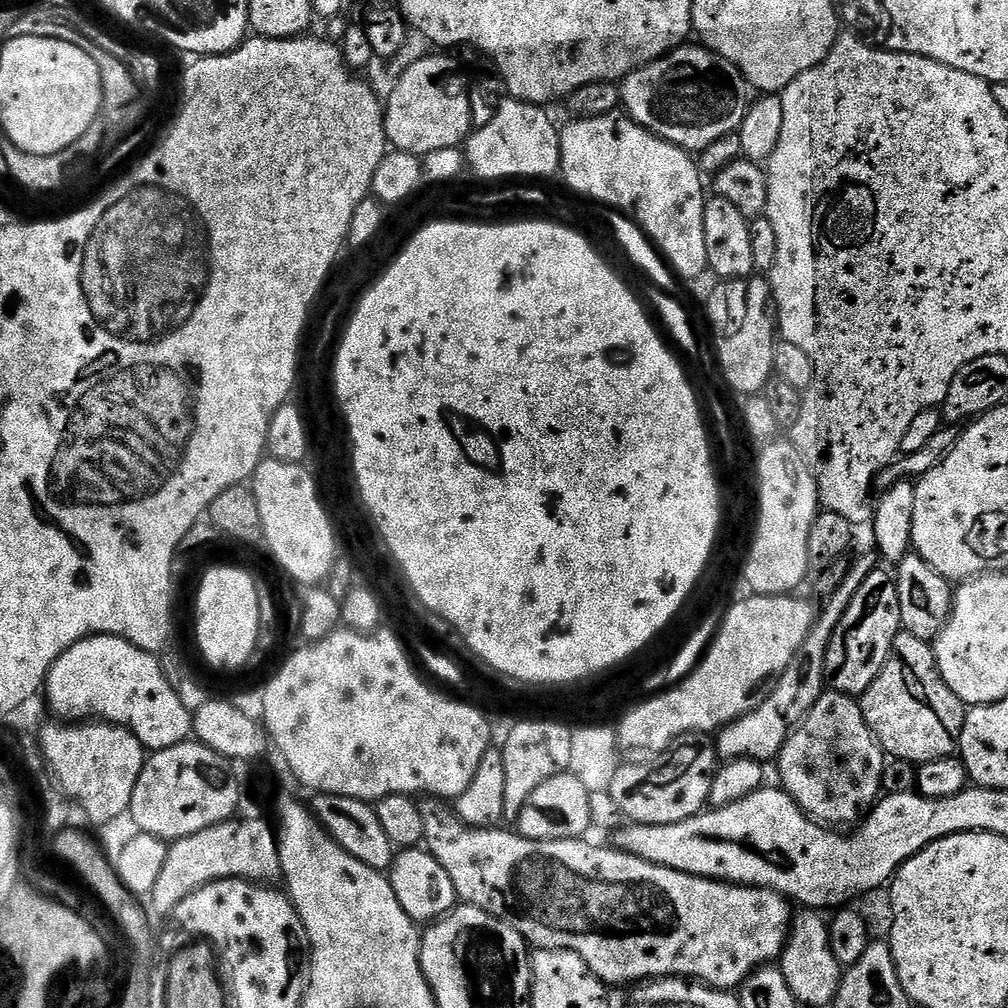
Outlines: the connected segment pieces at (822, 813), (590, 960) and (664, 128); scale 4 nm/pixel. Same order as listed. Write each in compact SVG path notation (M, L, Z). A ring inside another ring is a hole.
M826 690L820 695L818 702L810 706L808 713L792 729L788 740L782 746L778 757L778 784L790 794L790 798L794 798L796 805L811 819L825 826L856 826L876 807L876 801L881 799L882 785L886 780L884 760L886 761L886 753L877 742L876 735L870 730L860 709L859 699L844 692Z
M422 798L417 801L419 813L424 819L424 840L427 851L450 874L450 882L454 882L454 890L457 897L463 903L472 904L475 908L486 910L494 918L514 926L518 934L522 934L533 949L557 948L578 954L586 966L605 985L628 984L635 985L645 980L658 980L665 976L682 976L690 980L698 980L702 984L708 984L711 988L725 990L739 989L740 985L751 972L757 968L771 965L784 950L784 944L788 941L788 929L794 915L794 908L779 892L769 888L751 888L749 884L727 884L724 880L711 880L705 876L691 876L678 870L663 868L657 864L646 862L642 858L632 856L628 852L622 852L615 846L599 848L596 844L587 844L587 839L578 840L531 840L521 836L519 831L503 832L503 827L474 828L461 820L455 811L445 801L439 798Z
M681 46L672 49L667 56L661 56L659 60L655 60L652 64L646 64L642 68L636 69L629 76L625 76L622 83L619 85L620 99L622 101L622 108L627 115L631 116L635 124L640 124L648 132L653 132L655 136L661 136L666 142L670 142L674 146L687 150L689 153L696 154L701 150L710 146L711 143L718 141L724 135L735 133L743 122L744 113L748 111L750 100L744 97L744 88L746 89L746 81L740 75L732 64L727 64L721 56L703 46L695 46L696 48L688 48L689 46Z

